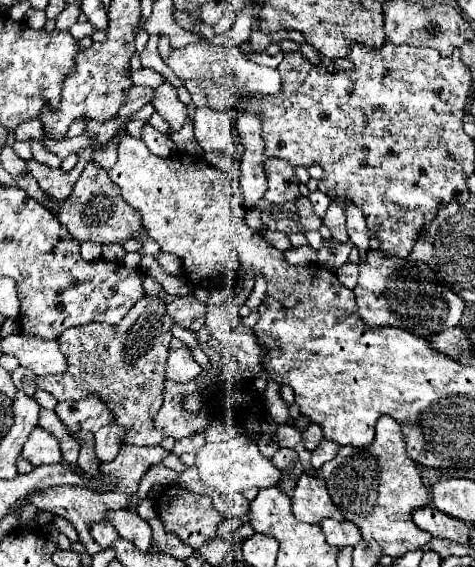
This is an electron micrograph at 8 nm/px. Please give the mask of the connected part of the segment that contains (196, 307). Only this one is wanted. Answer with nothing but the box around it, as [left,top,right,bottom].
[166,293,206,331]

